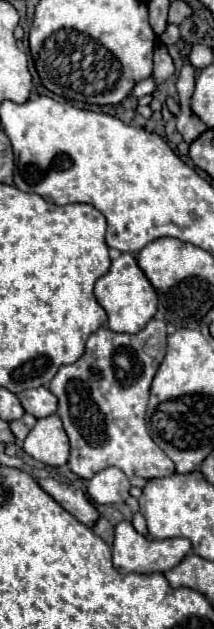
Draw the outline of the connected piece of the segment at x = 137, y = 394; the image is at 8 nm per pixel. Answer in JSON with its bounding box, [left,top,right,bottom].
[48,318,174,480]

